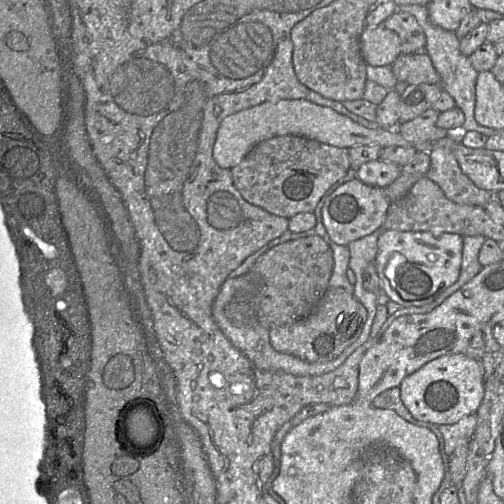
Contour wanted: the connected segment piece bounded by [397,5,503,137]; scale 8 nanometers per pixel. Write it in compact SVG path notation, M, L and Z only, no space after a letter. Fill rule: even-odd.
M403 5L398 6L397 8L399 11L407 12L411 15L413 15L420 27L422 28L425 37L426 37L426 46L425 46L425 52L430 57L432 64L436 71L438 72L440 79L441 79L441 85L440 87L445 90L455 101L455 107L458 107L462 110L464 114L464 123L462 126L462 132L467 131L477 131L485 135L486 137L489 137L498 131L503 130L495 130L492 128L481 126L477 123L475 119L475 100L476 100L476 94L475 94L475 88L476 88L476 81L477 81L477 75L479 72L477 72L474 67L471 64L470 58L463 55L460 51L460 39L456 36L455 32L447 31L435 24L433 24L429 19L428 9L426 6L420 6L420 5Z

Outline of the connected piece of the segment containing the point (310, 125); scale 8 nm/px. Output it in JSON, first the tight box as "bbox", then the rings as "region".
{"bbox":[212,99,430,169],"region":[[[280,99],[265,101],[224,118],[217,130],[212,151],[213,159],[219,167],[232,169],[258,143],[283,135],[302,136],[347,149],[358,145],[375,145],[381,148],[413,146],[418,151],[430,149],[430,146],[410,144],[396,129],[383,129],[376,125],[365,128],[329,107],[320,106],[305,99]]]}

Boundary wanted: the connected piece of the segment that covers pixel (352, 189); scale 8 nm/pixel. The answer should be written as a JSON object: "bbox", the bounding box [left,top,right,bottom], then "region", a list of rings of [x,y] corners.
{"bbox":[322,177,390,245],"region":[[[356,177],[341,185],[328,197],[322,208],[322,222],[333,242],[348,245],[380,230],[390,204],[384,188],[367,185]]]}

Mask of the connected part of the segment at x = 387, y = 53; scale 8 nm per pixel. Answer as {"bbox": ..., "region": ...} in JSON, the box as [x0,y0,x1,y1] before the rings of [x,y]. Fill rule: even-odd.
{"bbox":[360,25,401,66],"region":[[[383,25],[366,26],[361,35],[360,48],[366,64],[372,66],[391,66],[401,54],[399,36]]]}

